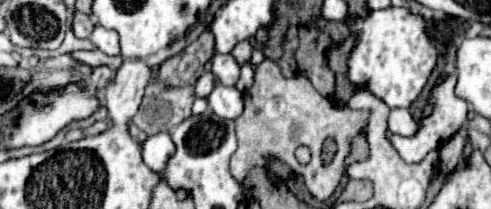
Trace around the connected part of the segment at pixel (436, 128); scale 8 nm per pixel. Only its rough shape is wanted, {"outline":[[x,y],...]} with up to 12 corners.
{"outline":[[456,76],[432,88],[430,116],[410,138],[390,136],[404,162],[420,162],[466,124]]}

